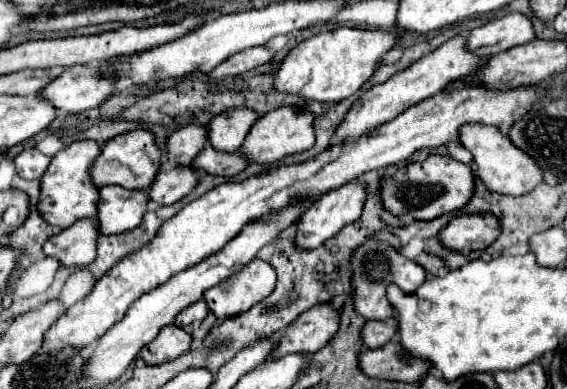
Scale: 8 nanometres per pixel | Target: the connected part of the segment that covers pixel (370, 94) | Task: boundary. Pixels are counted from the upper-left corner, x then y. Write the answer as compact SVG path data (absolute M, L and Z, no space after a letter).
M455 36L451 40L447 40L443 46L439 46L435 52L423 56L421 60L413 62L407 70L397 72L395 76L391 76L387 82L383 84L375 84L371 86L361 98L357 98L353 102L353 106L349 108L349 112L345 114L343 122L337 126L335 130L335 138L331 140L329 146L335 144L343 144L347 140L357 140L359 136L367 134L369 130L397 118L401 112L405 112L407 108L419 104L421 100L435 96L439 92L445 90L445 86L453 80L459 80L463 76L469 76L471 72L477 72L477 68L481 64L485 64L487 58L479 58L475 54L469 54L465 50L465 38L463 36Z

